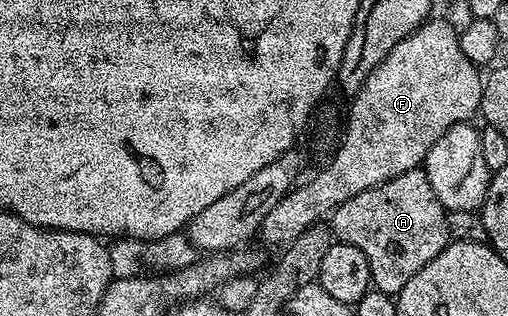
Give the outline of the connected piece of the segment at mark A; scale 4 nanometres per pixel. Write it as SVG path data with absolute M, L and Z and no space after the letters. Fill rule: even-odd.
M423 169L406 171L384 184L358 193L331 213L330 226L333 236L339 242L362 249L366 265L370 265L372 287L393 297L399 295L406 281L410 281L410 277L414 277L418 269L434 261L434 257L438 257L438 253L442 253L442 249L450 242L444 206L438 201L438 197L434 197L434 189L430 189L430 181Z

